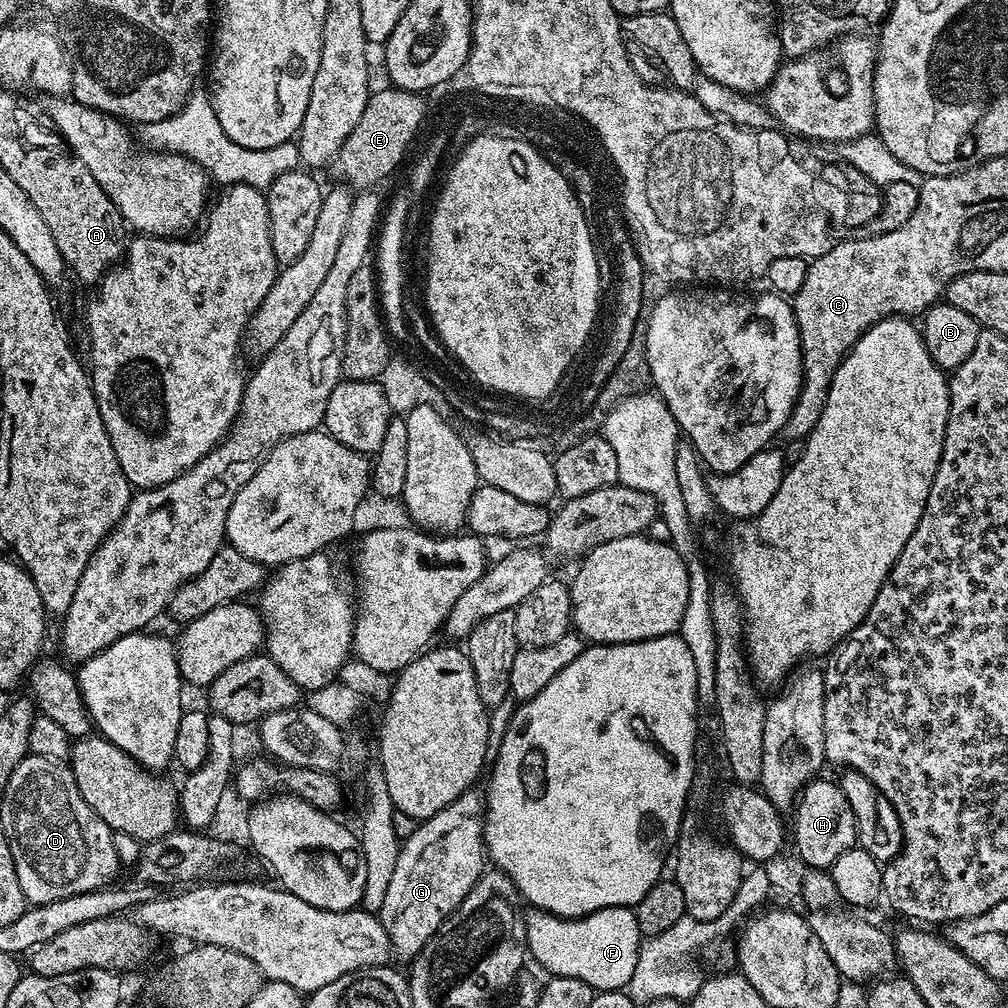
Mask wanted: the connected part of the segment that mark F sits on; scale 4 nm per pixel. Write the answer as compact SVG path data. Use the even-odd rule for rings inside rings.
M606 907L574 919L550 915L540 909L531 909L529 913L525 915L527 953L549 975L578 978L596 992L621 991L627 987L636 969L642 943L632 908Z

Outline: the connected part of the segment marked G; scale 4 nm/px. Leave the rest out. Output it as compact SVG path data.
M473 786L463 792L450 806L438 810L428 820L421 820L416 829L403 837L398 860L394 865L394 874L386 889L386 896L378 903L378 915L386 934L392 943L392 951L405 962L411 962L426 946L428 939L443 926L445 920L470 894L470 890L479 882L486 870L486 849L484 846L484 809L486 796L479 787Z

